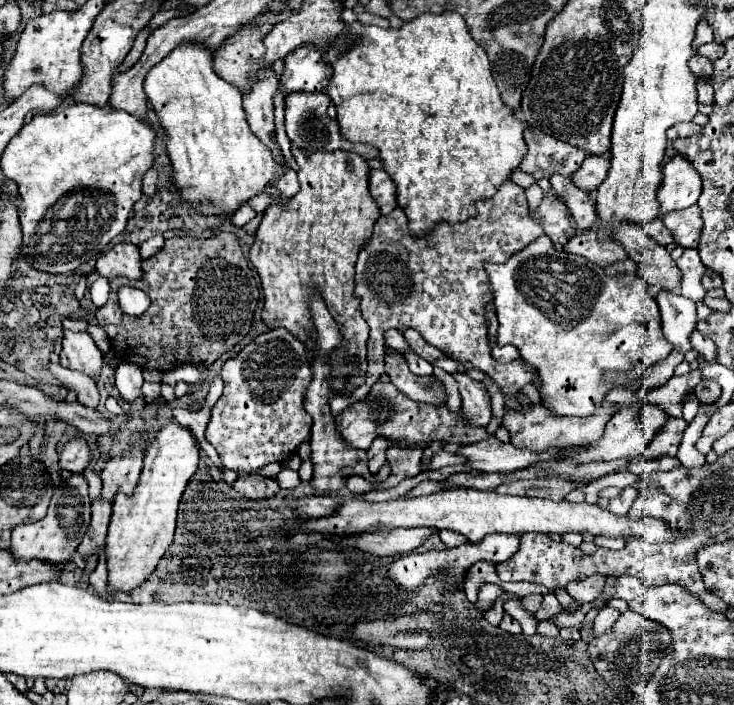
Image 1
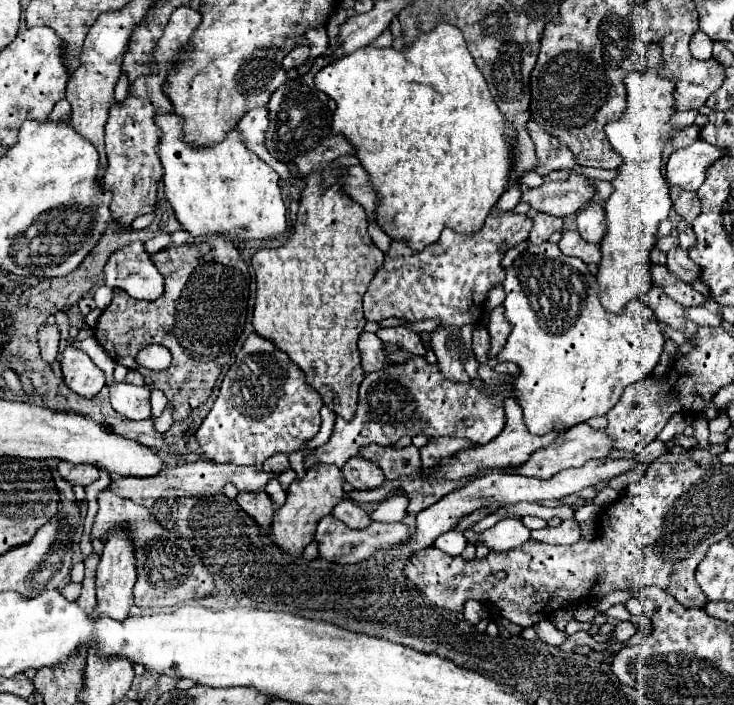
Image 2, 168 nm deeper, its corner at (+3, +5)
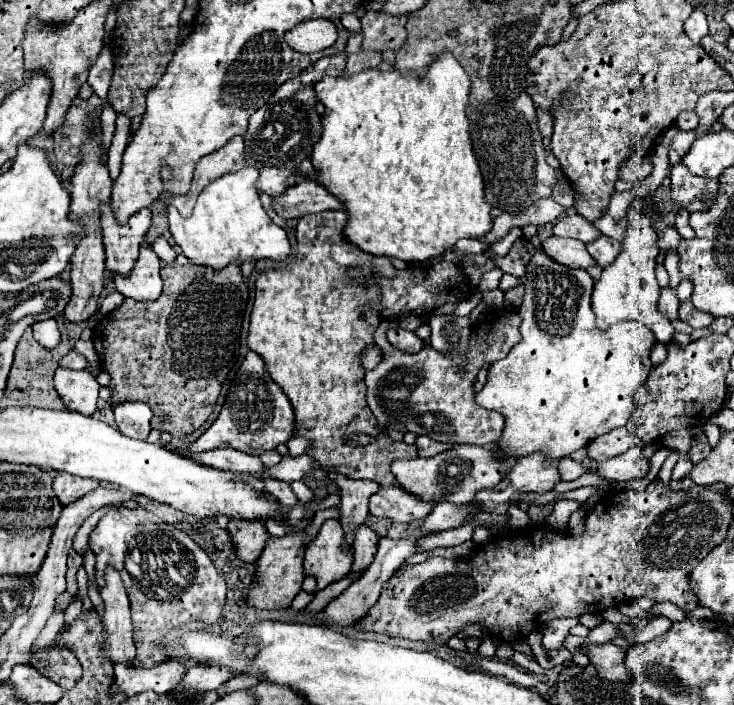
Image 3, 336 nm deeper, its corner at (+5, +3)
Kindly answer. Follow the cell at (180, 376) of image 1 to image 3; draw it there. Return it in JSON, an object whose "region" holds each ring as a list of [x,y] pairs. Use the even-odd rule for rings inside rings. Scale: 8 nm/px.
{"region":[[[122,401],[114,405],[118,429],[132,439],[146,439],[150,433],[152,409],[142,401]]]}

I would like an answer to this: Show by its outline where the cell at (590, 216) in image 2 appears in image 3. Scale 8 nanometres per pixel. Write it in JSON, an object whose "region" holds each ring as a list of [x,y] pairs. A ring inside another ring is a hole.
{"region":[[[600,235],[594,241],[586,243],[586,249],[596,259],[596,263],[600,267],[606,267],[620,253],[620,243],[614,241],[612,237],[608,237],[608,235]]]}

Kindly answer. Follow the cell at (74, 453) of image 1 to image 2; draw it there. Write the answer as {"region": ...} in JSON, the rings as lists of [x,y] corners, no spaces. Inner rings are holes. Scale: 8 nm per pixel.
{"region":[[[60,461],[56,469],[62,479],[66,479],[72,485],[80,485],[80,487],[86,487],[100,477],[100,471],[94,465],[72,465],[72,463]]]}

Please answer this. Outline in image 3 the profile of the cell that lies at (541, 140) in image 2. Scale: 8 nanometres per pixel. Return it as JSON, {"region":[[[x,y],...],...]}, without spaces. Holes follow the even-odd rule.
{"region":[[[538,109],[538,131],[544,141],[548,141],[552,137],[552,115],[548,111]]]}

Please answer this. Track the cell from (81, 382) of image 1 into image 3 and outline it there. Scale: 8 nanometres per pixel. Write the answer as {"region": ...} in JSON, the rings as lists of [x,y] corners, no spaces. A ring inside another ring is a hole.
{"region":[[[46,319],[46,321],[38,321],[32,325],[34,331],[34,339],[44,347],[44,349],[54,349],[60,343],[60,331],[54,319]]]}

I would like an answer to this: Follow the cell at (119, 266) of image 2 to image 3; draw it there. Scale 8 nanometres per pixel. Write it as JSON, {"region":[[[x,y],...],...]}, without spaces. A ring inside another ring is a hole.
{"region":[[[142,245],[140,257],[136,259],[130,275],[114,275],[114,285],[124,297],[132,297],[136,301],[158,299],[162,293],[160,259],[150,247]]]}

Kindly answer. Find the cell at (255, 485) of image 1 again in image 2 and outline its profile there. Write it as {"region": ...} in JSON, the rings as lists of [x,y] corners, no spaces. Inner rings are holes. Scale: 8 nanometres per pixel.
{"region":[[[264,491],[238,495],[236,503],[240,505],[242,511],[246,511],[260,525],[262,533],[268,533],[270,523],[272,523],[272,515],[274,515],[274,503],[270,501],[270,497]]]}

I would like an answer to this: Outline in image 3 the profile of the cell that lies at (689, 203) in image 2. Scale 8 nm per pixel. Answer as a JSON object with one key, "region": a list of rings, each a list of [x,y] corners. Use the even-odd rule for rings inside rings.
{"region":[[[674,165],[670,171],[670,195],[678,207],[684,207],[688,213],[704,211],[714,203],[718,195],[718,179],[700,179],[684,167]]]}

